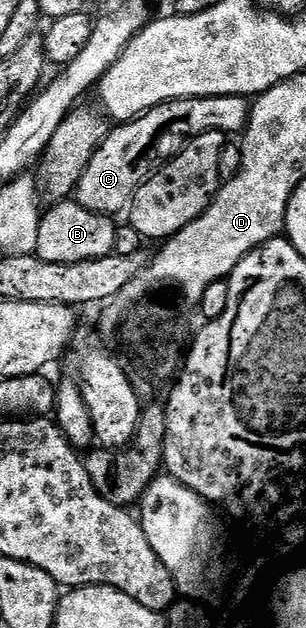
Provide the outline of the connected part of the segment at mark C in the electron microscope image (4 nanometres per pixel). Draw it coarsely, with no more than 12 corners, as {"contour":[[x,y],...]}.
{"contour":[[173,98],[113,125],[75,201],[123,215],[169,153],[239,135],[249,99]]}

